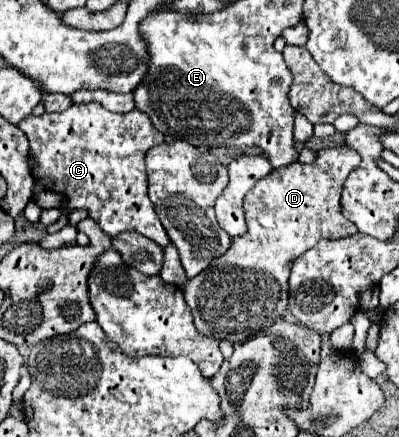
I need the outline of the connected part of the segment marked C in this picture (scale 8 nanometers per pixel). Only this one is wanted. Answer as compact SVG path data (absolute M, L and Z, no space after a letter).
M95 103L71 105L61 113L43 113L39 117L29 115L17 125L29 139L31 171L35 183L43 189L59 193L63 203L57 207L63 215L69 215L75 209L85 209L87 217L93 219L109 237L117 237L123 231L135 231L147 239L153 239L157 245L167 247L169 237L155 213L155 207L147 195L147 175L145 175L145 155L151 147L165 143L165 135L155 129L147 113L133 109L125 115L111 113Z

